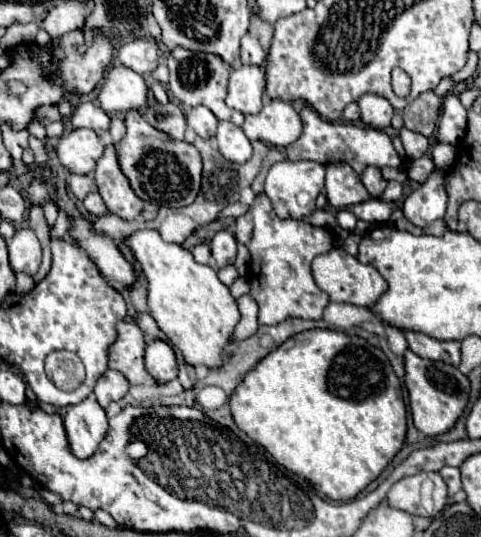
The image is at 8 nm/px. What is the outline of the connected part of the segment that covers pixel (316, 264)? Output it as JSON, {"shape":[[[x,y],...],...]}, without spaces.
{"shape":[[[332,248],[328,254],[316,256],[312,262],[312,274],[316,284],[330,296],[332,302],[348,302],[364,308],[372,308],[378,302],[378,298],[386,292],[386,286],[388,286],[388,282],[378,274],[374,266],[358,262],[342,248]]]}

